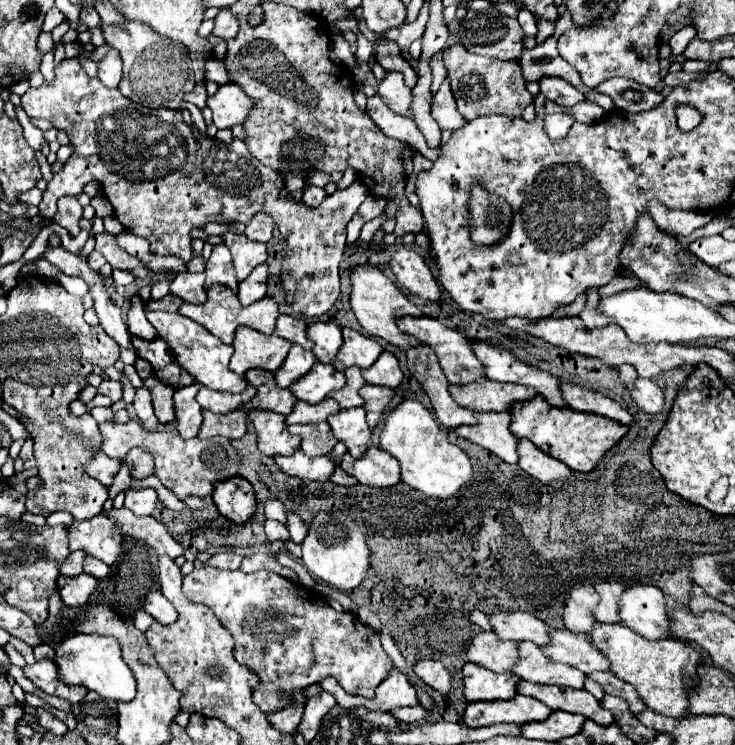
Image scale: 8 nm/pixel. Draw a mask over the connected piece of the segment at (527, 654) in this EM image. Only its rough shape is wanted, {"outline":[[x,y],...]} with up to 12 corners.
{"outline":[[520,642],[512,672],[532,684],[584,688],[584,674]]}

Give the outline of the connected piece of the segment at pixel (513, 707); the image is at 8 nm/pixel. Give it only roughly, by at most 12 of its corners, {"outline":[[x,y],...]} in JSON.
{"outline":[[516,694],[470,702],[462,722],[472,728],[544,720],[552,710]]}

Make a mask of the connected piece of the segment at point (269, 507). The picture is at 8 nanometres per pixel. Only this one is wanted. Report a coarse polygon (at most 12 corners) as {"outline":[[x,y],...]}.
{"outline":[[266,502],[266,518],[286,524],[284,504]]}

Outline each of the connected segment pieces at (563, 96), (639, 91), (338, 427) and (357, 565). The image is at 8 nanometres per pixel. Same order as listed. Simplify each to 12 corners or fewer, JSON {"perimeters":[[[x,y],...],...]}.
{"perimeters":[[[540,80],[540,92],[566,108],[586,100],[566,80]],[[612,78],[596,88],[626,112],[656,108],[664,96],[632,80]],[[364,408],[328,416],[336,440],[354,458],[368,450]],[[320,512],[302,542],[316,580],[352,592],[370,550],[350,516]]]}

